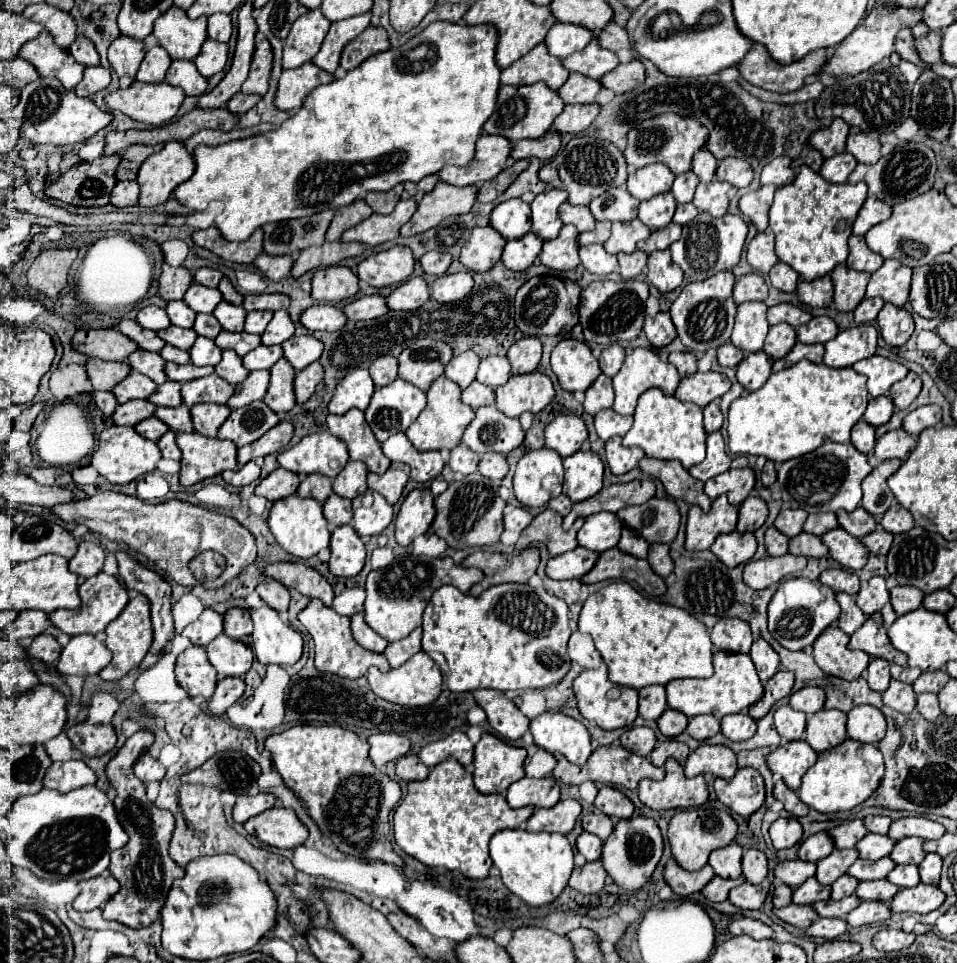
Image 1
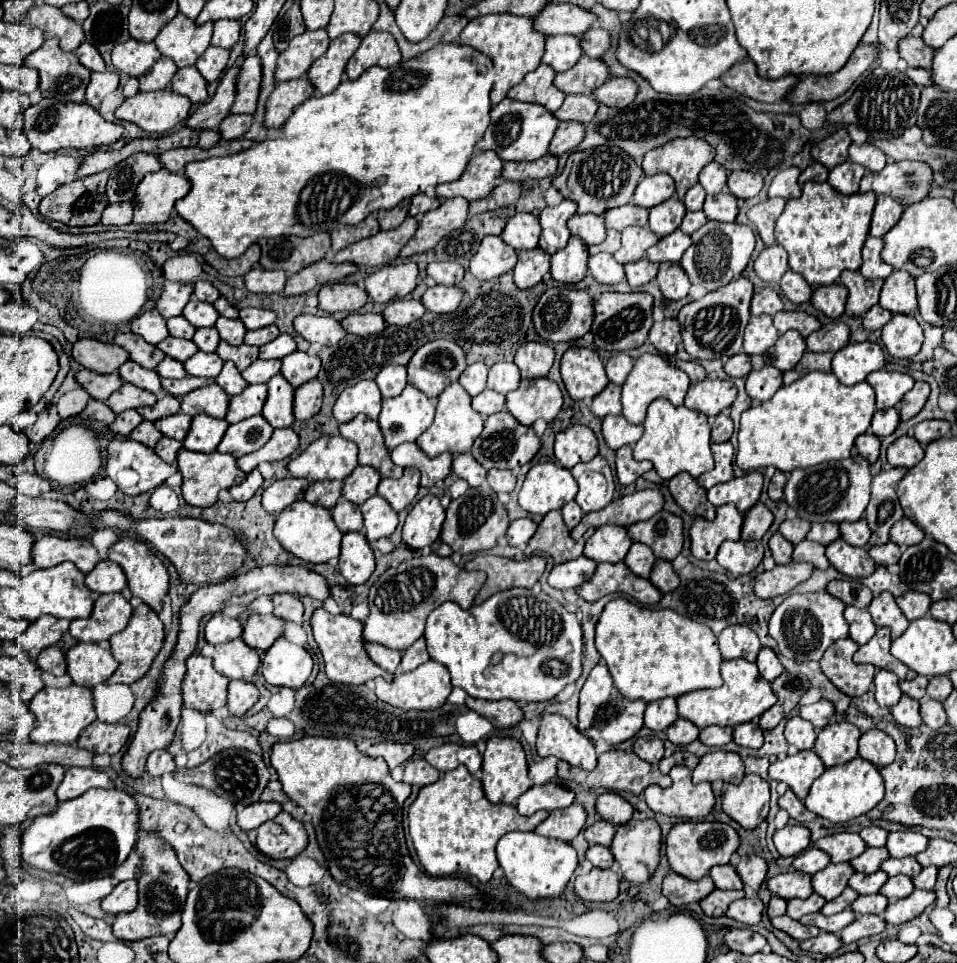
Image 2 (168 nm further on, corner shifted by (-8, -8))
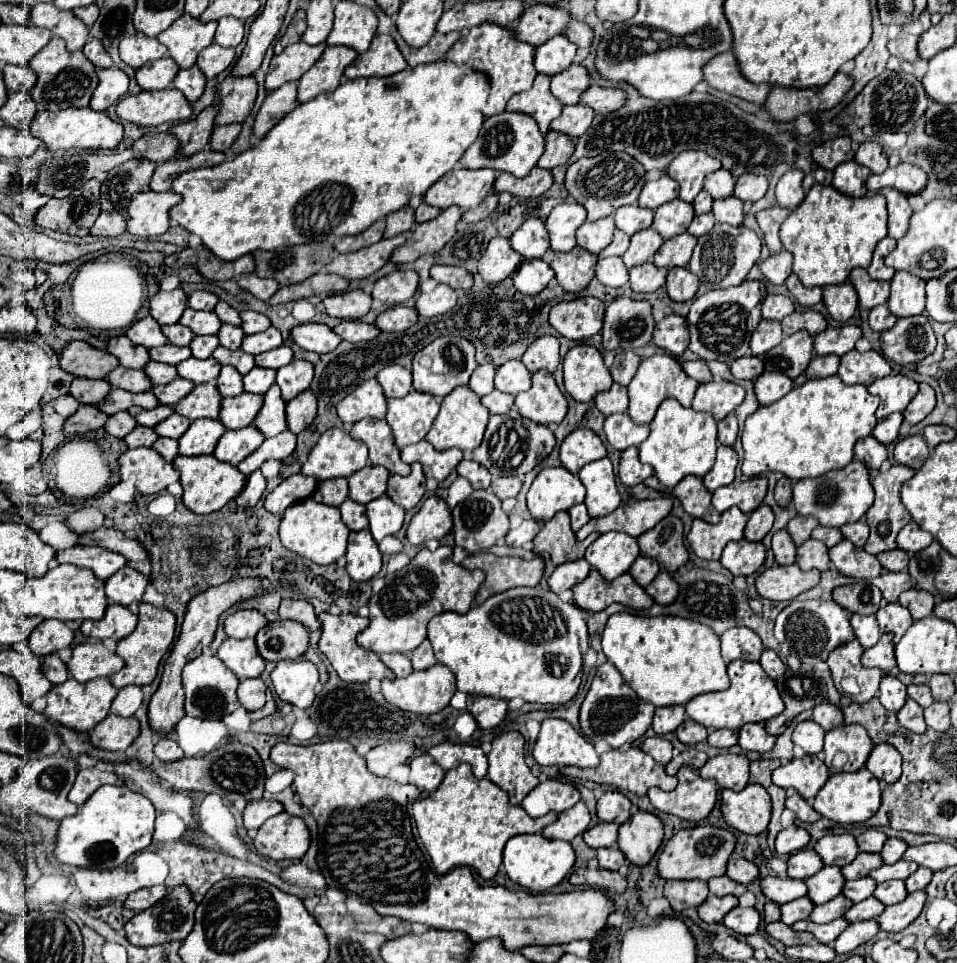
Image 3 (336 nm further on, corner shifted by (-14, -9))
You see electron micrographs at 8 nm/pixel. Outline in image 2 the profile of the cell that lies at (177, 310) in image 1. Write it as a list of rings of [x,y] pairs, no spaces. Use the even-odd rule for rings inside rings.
[[[178,315],[178,317],[172,317],[166,321],[168,323],[168,331],[172,337],[182,337],[182,339],[192,339],[194,333],[196,333],[196,327],[192,323],[186,321],[184,315]]]

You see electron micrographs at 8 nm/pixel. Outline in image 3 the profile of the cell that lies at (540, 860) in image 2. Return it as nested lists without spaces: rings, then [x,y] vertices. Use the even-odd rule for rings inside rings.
[[[526,834],[512,836],[504,848],[504,868],[512,882],[528,888],[530,892],[546,892],[556,886],[574,866],[574,850],[570,842],[564,840],[548,840],[542,834]]]

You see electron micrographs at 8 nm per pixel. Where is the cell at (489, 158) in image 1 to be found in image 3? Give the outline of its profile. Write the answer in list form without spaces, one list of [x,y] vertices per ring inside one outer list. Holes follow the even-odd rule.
[[[454,166],[450,174],[444,174],[424,194],[424,202],[440,210],[446,210],[450,206],[460,206],[462,210],[468,210],[484,200],[484,196],[492,190],[494,180],[496,180],[496,172],[490,168],[466,170]]]

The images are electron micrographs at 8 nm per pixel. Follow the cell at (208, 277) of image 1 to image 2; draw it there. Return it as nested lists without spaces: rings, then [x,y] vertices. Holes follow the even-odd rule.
[[[196,281],[196,285],[194,285],[194,295],[196,295],[200,301],[214,303],[214,301],[220,297],[220,291],[218,291],[210,281]]]

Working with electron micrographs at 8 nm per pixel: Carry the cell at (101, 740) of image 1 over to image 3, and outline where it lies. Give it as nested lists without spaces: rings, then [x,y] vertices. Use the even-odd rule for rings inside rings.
[[[108,714],[100,724],[96,724],[90,732],[90,742],[96,748],[124,752],[140,734],[138,720],[132,718],[118,718],[116,714]]]

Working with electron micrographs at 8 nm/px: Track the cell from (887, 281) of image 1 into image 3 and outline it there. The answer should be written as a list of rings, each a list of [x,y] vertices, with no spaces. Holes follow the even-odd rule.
[[[896,272],[892,278],[892,292],[888,298],[890,312],[898,318],[918,316],[924,312],[924,280],[910,272]]]

